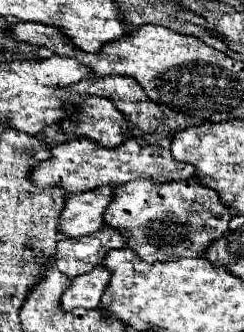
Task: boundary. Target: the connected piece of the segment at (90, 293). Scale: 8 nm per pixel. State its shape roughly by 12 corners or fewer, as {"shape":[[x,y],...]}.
{"shape":[[104,266],[74,278],[62,296],[66,312],[98,308],[110,274]]}

